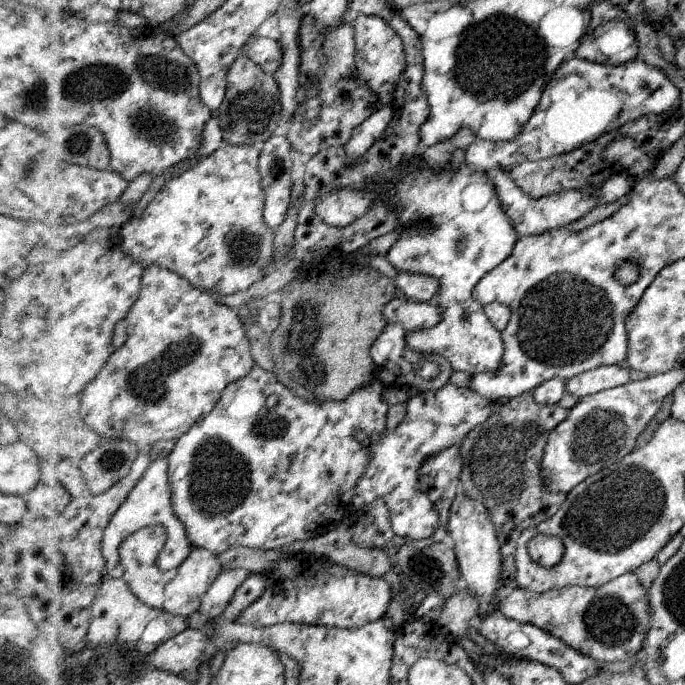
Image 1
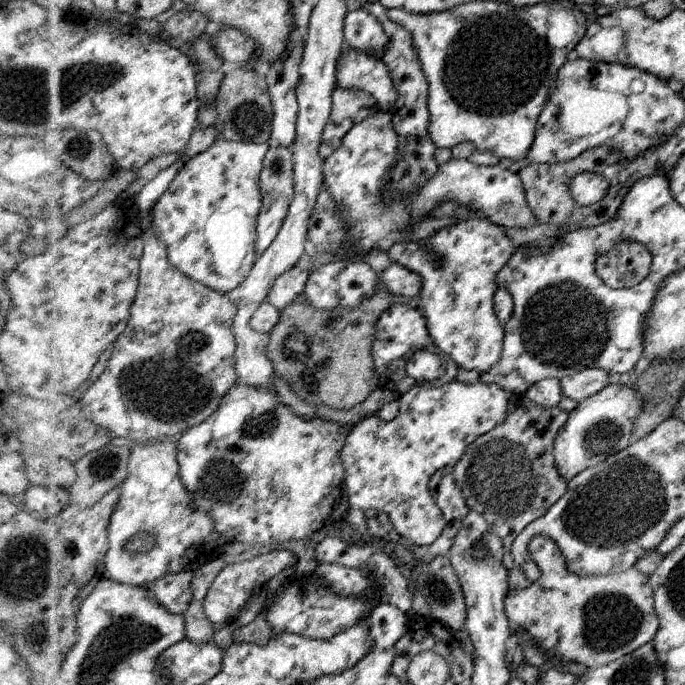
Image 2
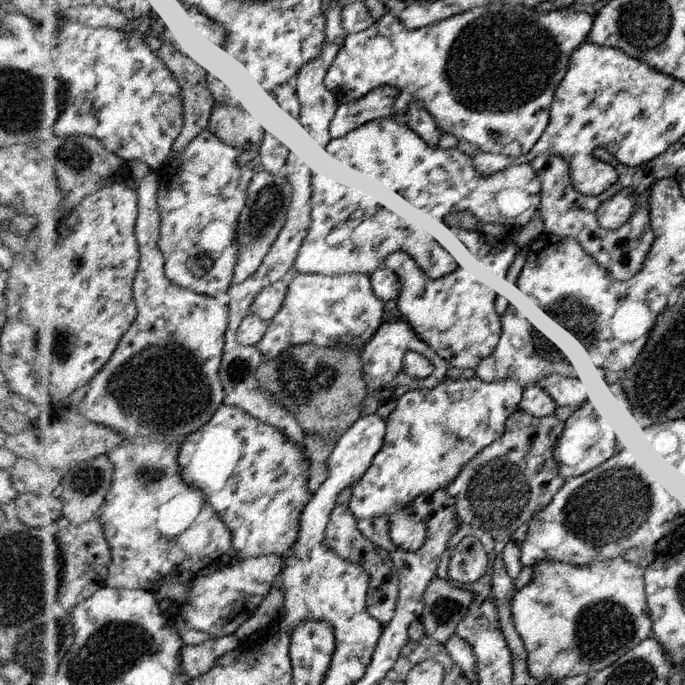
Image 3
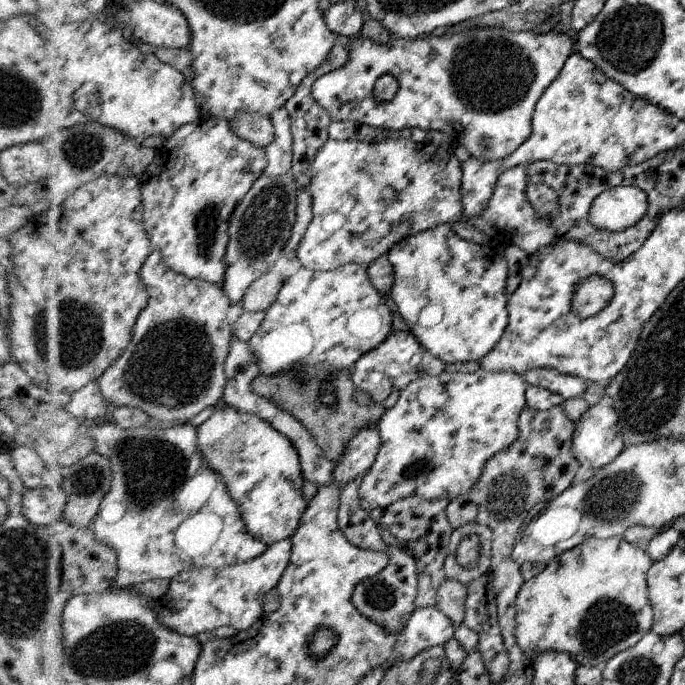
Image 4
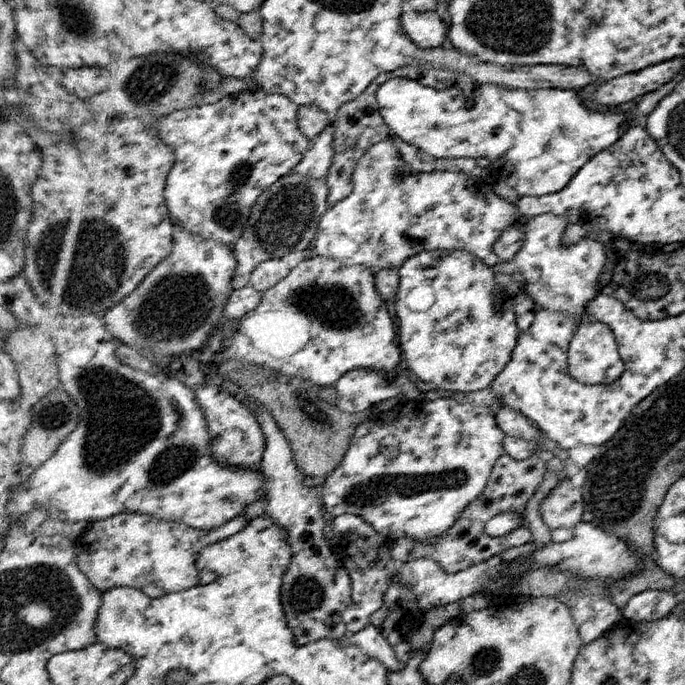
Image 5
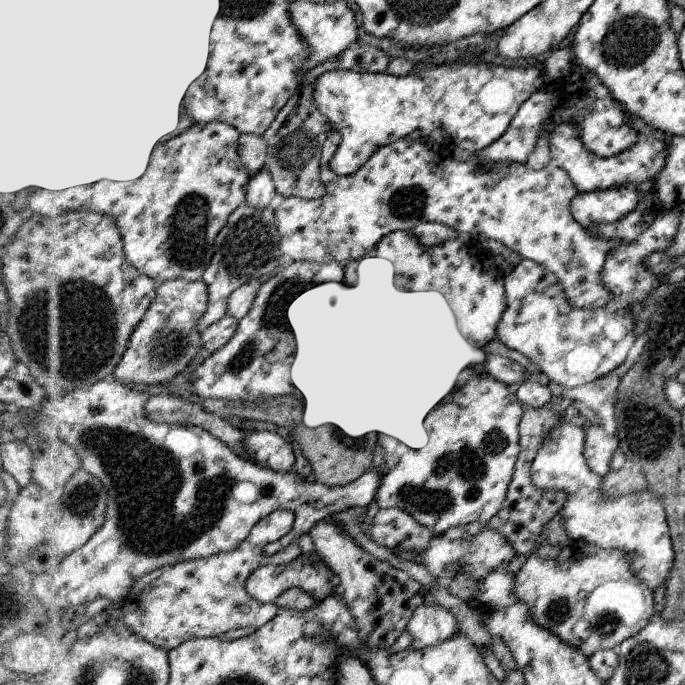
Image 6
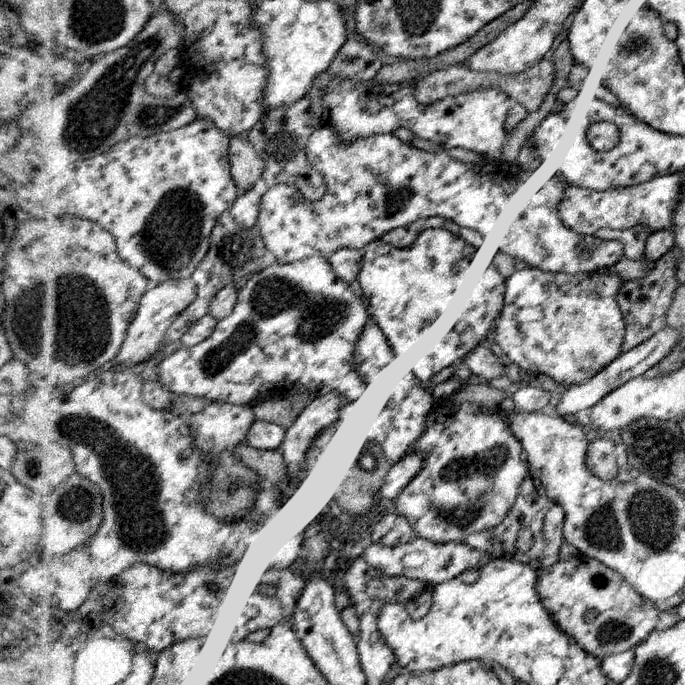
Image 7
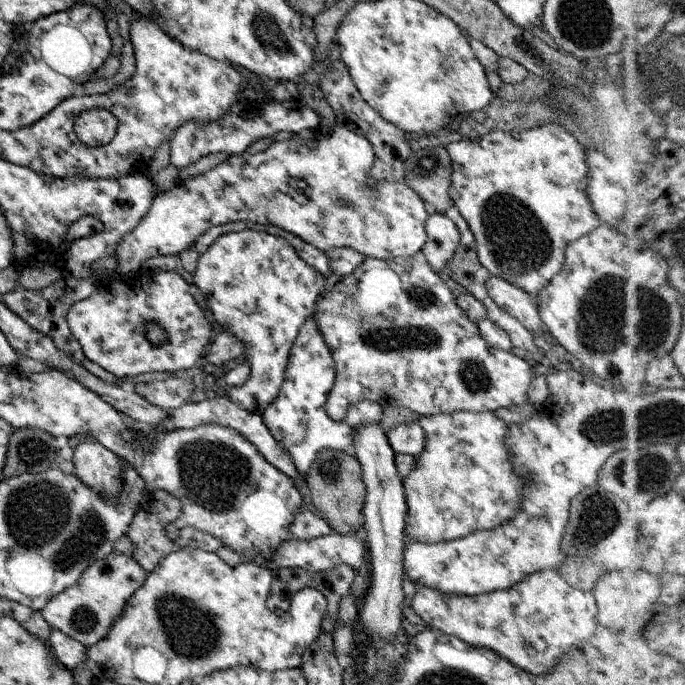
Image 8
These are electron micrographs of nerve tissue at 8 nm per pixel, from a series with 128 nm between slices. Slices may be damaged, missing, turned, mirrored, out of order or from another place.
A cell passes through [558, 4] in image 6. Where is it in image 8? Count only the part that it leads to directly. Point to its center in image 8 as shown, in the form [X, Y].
[172, 85]

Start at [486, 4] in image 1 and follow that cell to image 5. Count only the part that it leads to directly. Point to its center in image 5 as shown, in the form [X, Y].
[541, 138]

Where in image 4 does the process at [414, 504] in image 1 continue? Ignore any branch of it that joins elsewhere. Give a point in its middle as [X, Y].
[434, 444]

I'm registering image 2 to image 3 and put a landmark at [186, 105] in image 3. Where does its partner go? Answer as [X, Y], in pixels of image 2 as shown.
[194, 97]

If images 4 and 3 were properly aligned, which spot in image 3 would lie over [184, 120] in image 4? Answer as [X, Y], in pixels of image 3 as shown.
[176, 128]

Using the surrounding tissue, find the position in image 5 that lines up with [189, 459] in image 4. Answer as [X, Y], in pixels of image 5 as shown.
[164, 414]

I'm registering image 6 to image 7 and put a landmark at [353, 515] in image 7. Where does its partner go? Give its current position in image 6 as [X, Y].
[342, 508]

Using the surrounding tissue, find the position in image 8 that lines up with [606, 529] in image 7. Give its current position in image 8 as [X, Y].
[86, 524]

